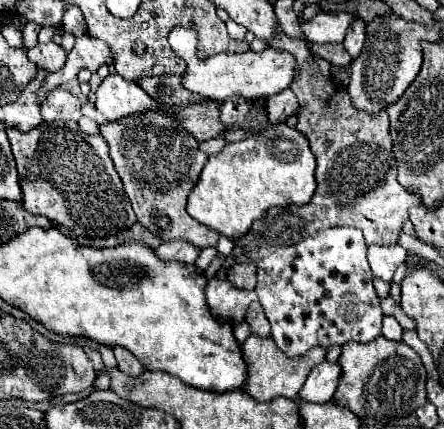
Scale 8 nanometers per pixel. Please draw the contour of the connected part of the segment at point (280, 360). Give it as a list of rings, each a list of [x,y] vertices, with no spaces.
[[[249,336],[241,348],[243,348],[245,364],[249,366],[249,374],[243,384],[243,390],[259,402],[269,402],[279,396],[297,398],[297,392],[301,390],[301,384],[305,382],[307,374],[311,372],[313,366],[317,366],[325,360],[325,352],[327,352],[325,348],[317,346],[317,348],[311,348],[305,356],[289,358],[279,352],[279,348],[275,346],[275,342],[271,338],[257,338],[257,336]]]

